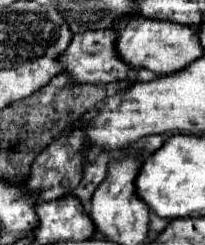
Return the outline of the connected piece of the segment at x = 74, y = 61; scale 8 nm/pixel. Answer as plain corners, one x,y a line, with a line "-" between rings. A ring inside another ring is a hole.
86,31
78,33
72,37
70,45
66,51
58,55
60,65
64,67
64,73
70,75
76,83
90,83
90,85
110,85
110,83
120,83
126,79
128,67
122,61
116,61
118,55
114,51
114,41
116,33
114,31

